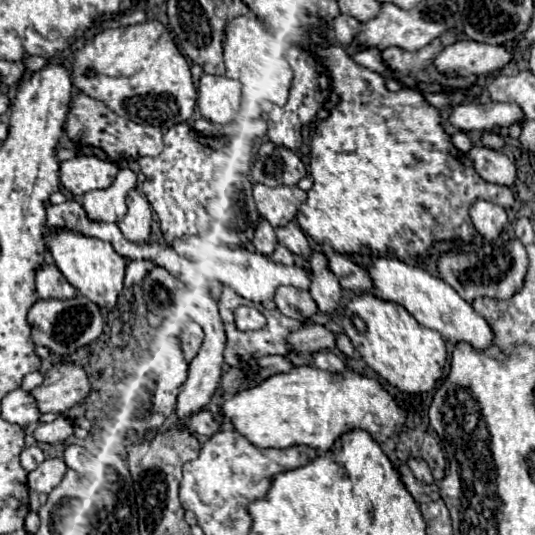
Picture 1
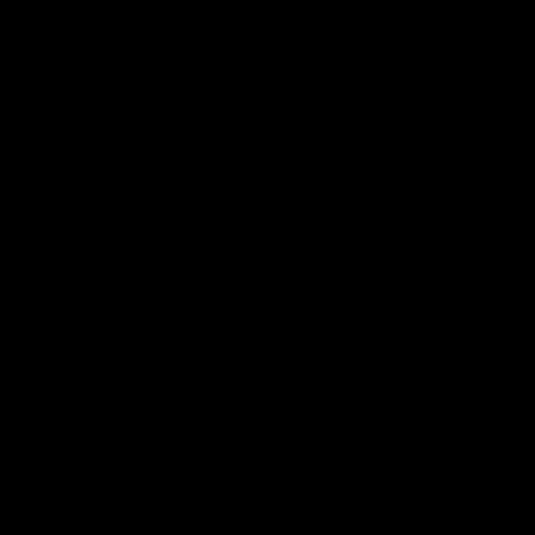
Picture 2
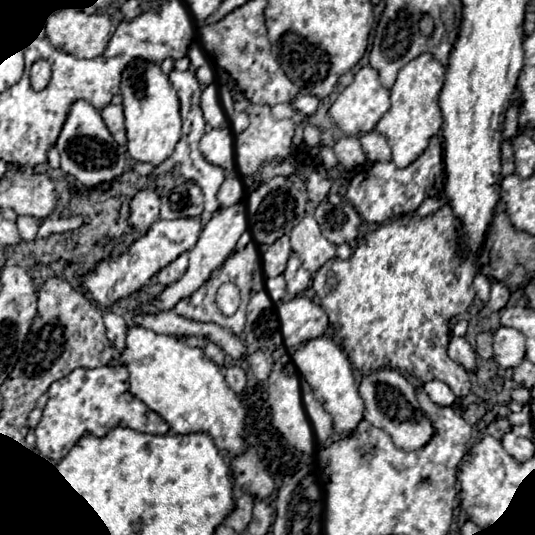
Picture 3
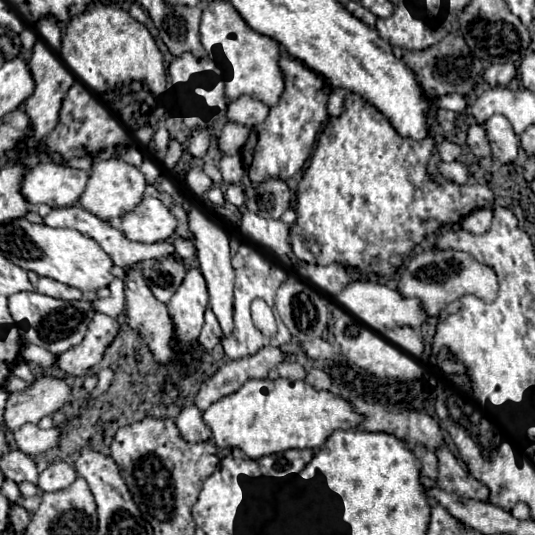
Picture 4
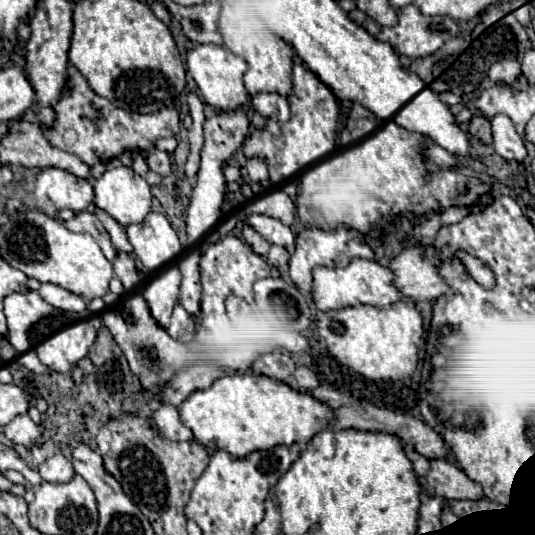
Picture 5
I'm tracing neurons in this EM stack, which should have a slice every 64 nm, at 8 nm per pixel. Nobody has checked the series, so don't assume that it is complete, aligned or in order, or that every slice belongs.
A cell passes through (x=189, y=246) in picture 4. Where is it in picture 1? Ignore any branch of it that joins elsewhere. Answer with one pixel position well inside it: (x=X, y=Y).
(x=190, y=248)

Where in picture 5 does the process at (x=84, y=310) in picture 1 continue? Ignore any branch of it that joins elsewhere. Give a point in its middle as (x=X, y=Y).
(x=36, y=328)

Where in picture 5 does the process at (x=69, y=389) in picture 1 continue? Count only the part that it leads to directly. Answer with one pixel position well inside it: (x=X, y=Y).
(x=6, y=401)

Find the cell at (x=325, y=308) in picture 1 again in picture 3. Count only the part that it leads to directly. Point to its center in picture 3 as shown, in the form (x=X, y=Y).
(x=298, y=320)

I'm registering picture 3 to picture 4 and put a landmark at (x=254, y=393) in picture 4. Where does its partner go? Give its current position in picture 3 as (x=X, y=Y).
(x=172, y=347)

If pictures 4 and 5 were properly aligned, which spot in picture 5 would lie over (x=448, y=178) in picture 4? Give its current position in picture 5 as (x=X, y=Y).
(x=451, y=167)

